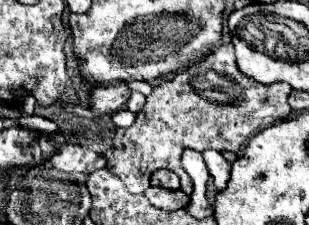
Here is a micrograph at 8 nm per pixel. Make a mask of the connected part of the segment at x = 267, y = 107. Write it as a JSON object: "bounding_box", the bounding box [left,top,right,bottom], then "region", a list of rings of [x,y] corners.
{"bounding_box":[102,42,292,194],"region":[[[230,42],[220,44],[208,54],[208,58],[182,68],[154,86],[144,108],[136,114],[136,124],[130,128],[118,128],[112,136],[112,144],[104,144],[102,154],[108,160],[106,168],[118,176],[132,194],[148,190],[150,178],[158,168],[178,174],[182,190],[192,194],[192,182],[180,164],[182,152],[186,148],[196,152],[204,152],[206,148],[238,152],[258,130],[290,116],[290,90],[292,88],[284,82],[260,84],[248,78],[234,62],[234,46]]]}

